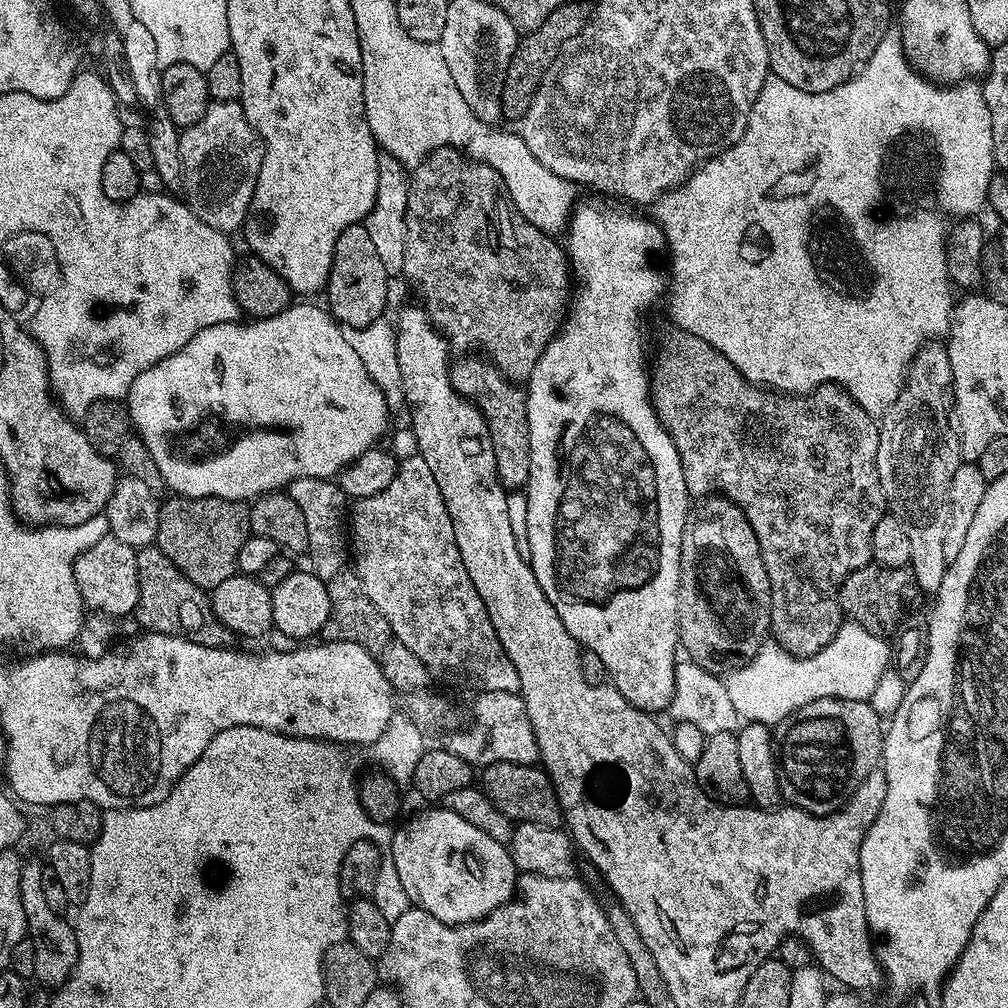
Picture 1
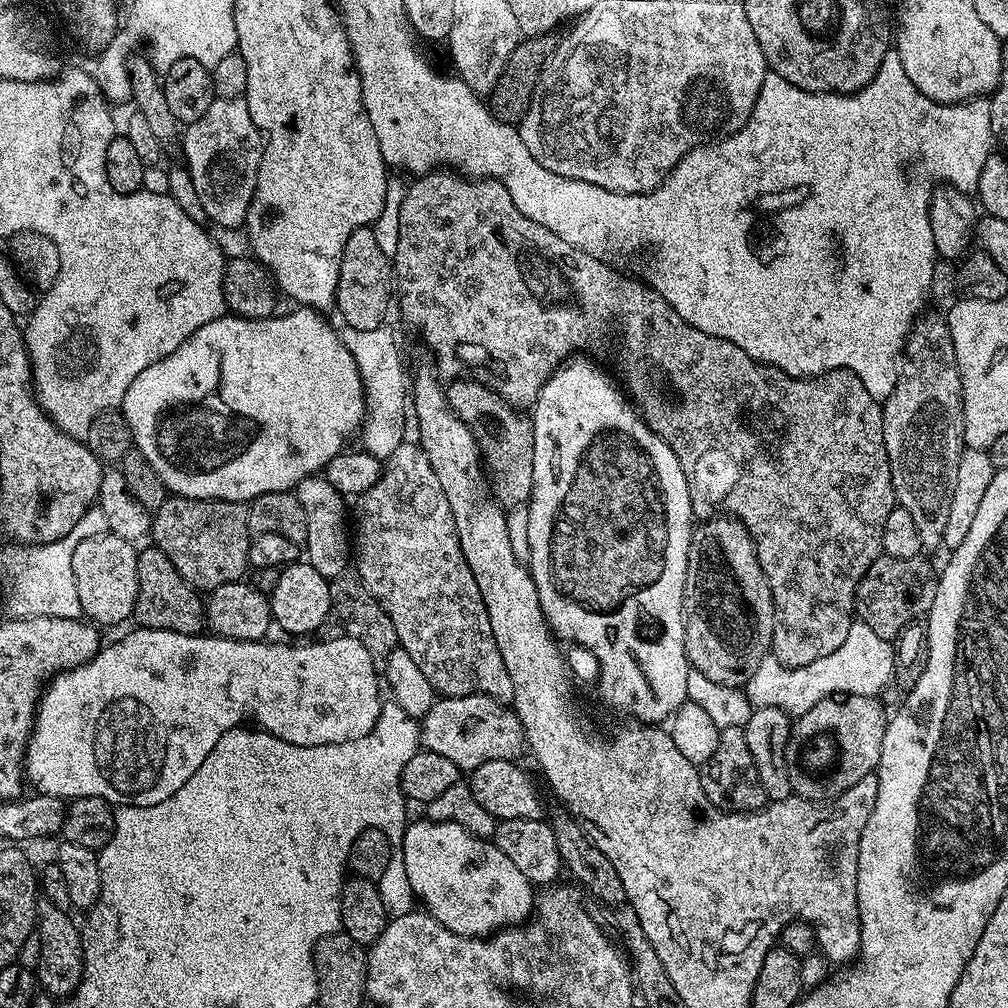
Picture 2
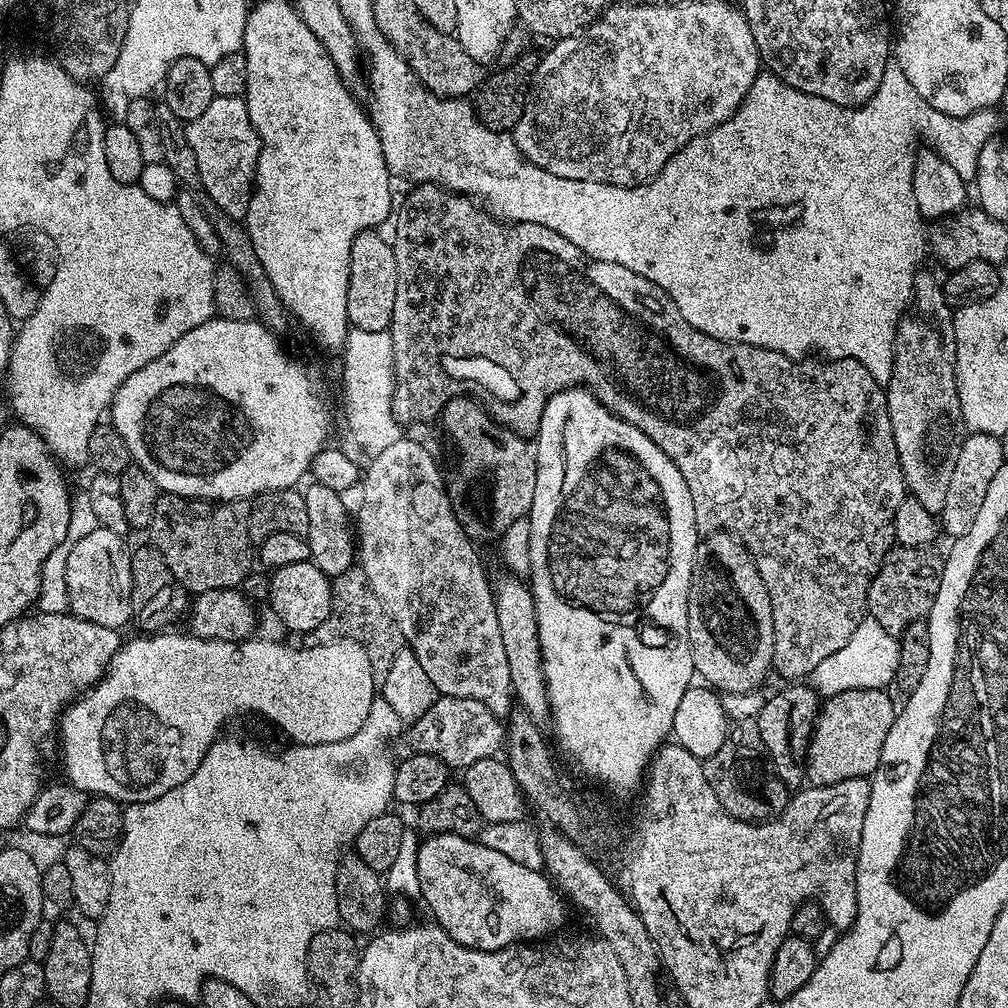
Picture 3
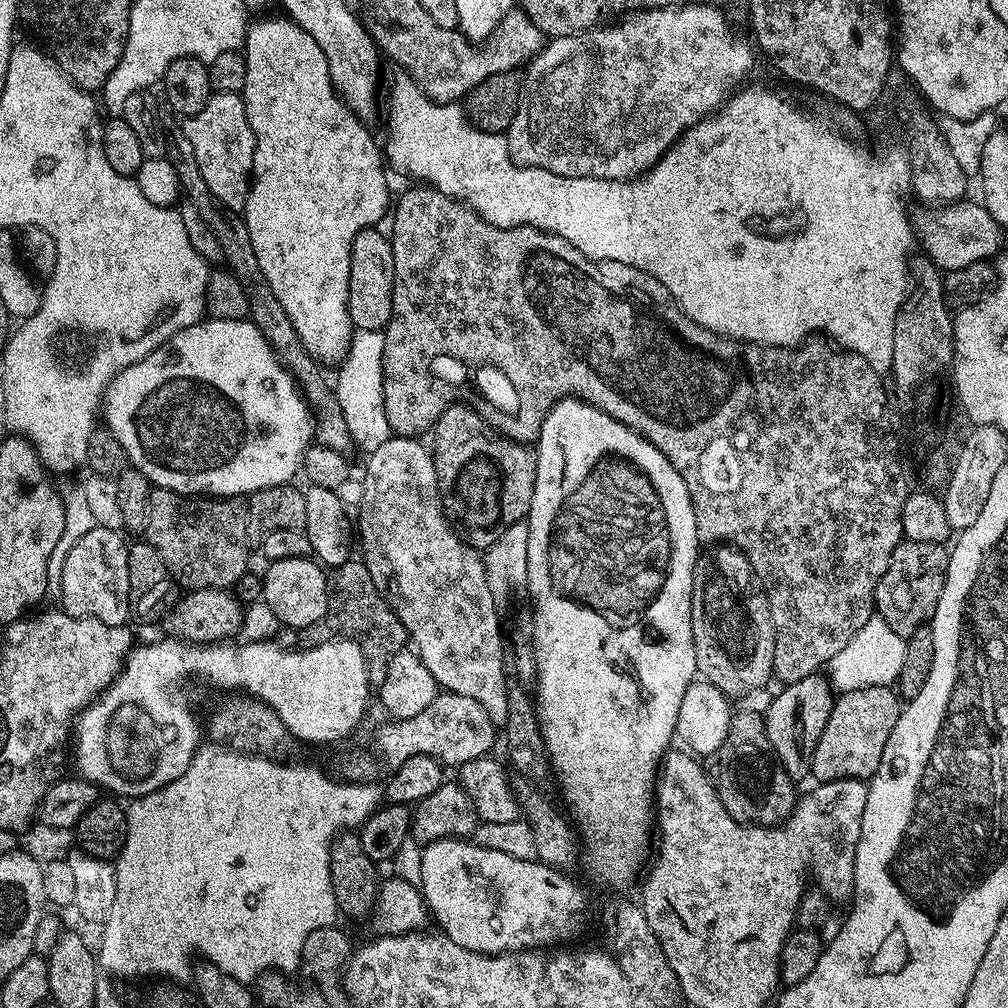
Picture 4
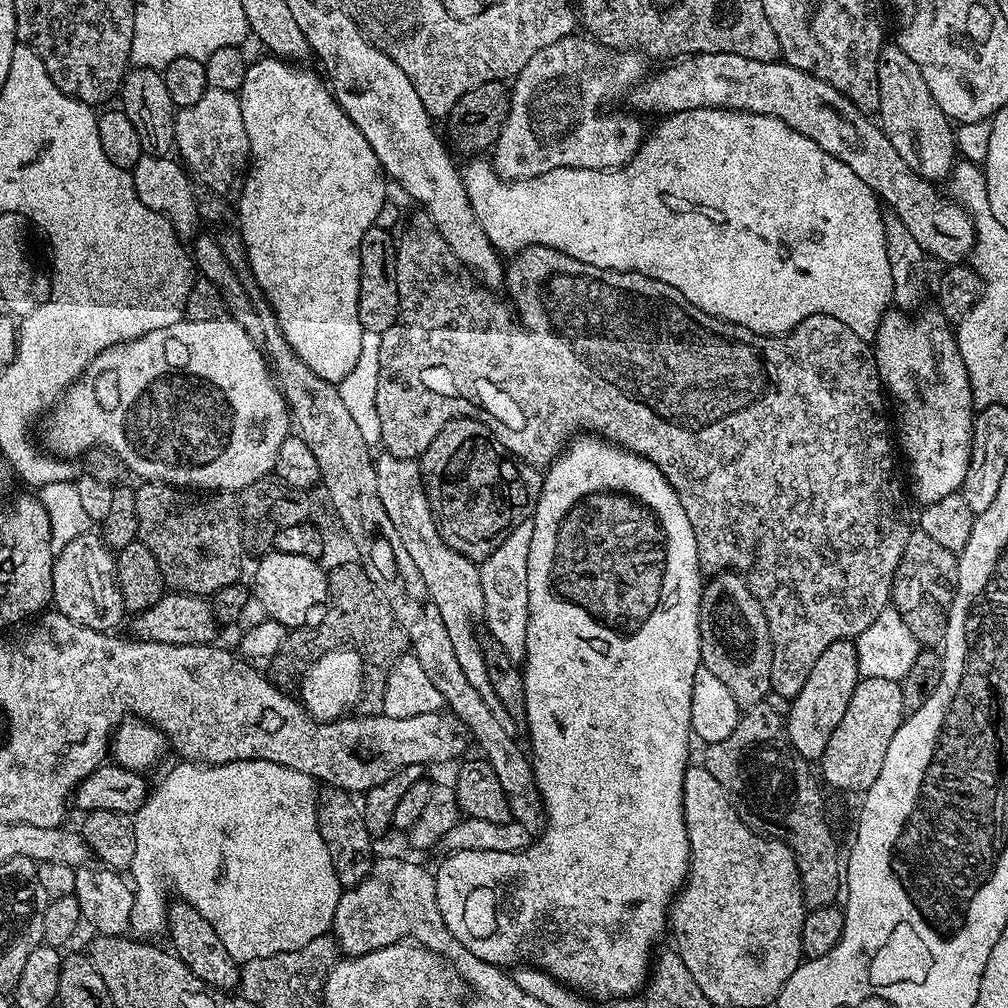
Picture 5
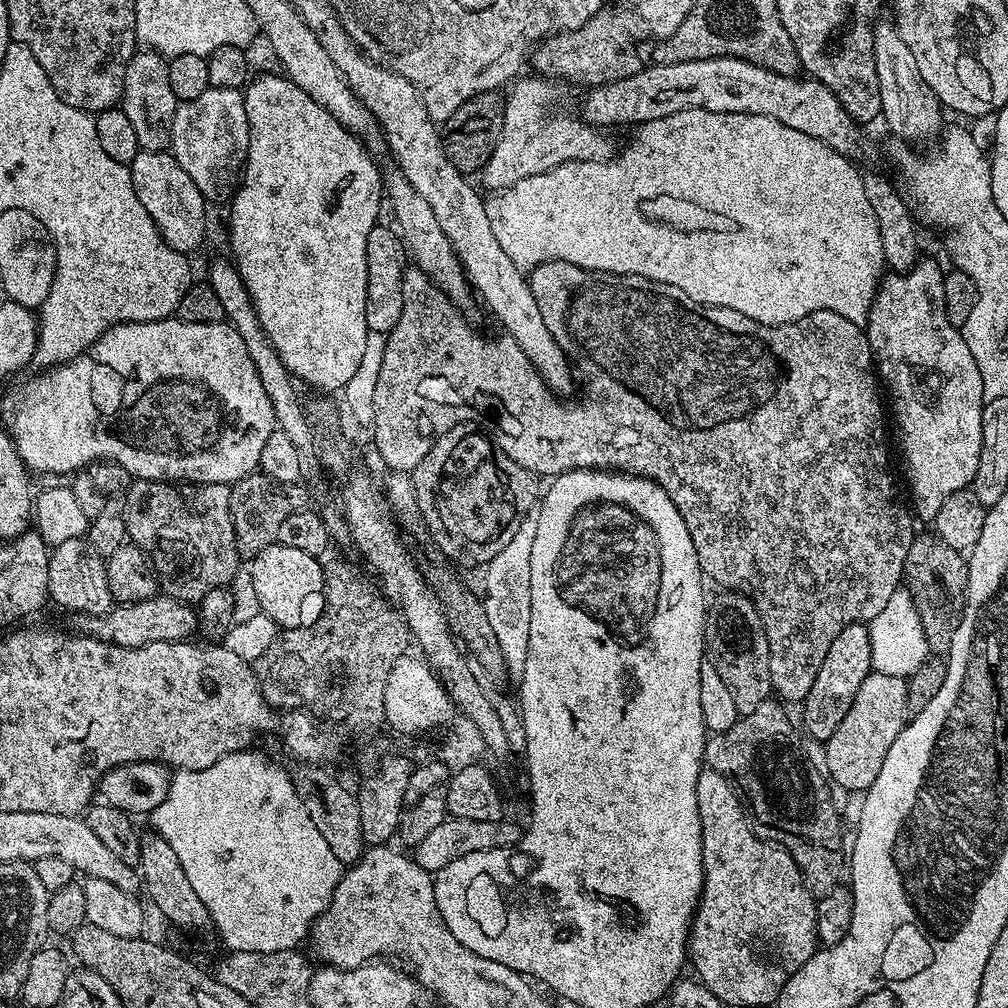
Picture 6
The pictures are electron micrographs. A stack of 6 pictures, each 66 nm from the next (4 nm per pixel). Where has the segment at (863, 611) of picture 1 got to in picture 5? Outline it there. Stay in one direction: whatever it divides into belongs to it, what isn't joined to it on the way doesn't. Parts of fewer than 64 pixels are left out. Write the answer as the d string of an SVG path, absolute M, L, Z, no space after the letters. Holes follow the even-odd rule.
M919 530L910 534L906 550L902 550L898 570L894 570L890 604L905 620L920 646L943 645L947 610L952 605L952 593L956 587L957 559L957 553L946 550L946 546L934 542L930 534Z

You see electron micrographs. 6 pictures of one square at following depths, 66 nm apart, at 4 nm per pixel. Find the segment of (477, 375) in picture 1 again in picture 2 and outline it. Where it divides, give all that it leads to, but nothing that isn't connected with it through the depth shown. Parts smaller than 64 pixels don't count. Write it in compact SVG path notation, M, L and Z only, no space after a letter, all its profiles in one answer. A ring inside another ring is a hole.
M476 378L453 379L451 383L447 385L446 388L446 395L448 398L448 408L450 410L454 410L454 414L456 415L456 417L459 418L459 420L461 420L462 422L466 422L470 426L476 426L476 423L478 423L479 420L483 418L483 416L492 416L492 432L486 433L485 436L481 435L478 440L480 446L480 455L482 457L482 464L483 467L487 469L487 471L490 473L490 491L493 497L495 497L495 499L499 501L499 503L503 505L505 509L511 510L513 508L519 508L521 506L527 505L528 501L531 500L532 498L532 479L534 478L534 430L532 429L532 421L531 419L529 419L527 415L521 414L515 408L511 408L510 405L508 405L508 403L505 402L504 399L502 399L502 397L500 397L500 395L496 393L495 390L487 383L481 382L481 384L479 384L479 382L476 380L479 379Z

